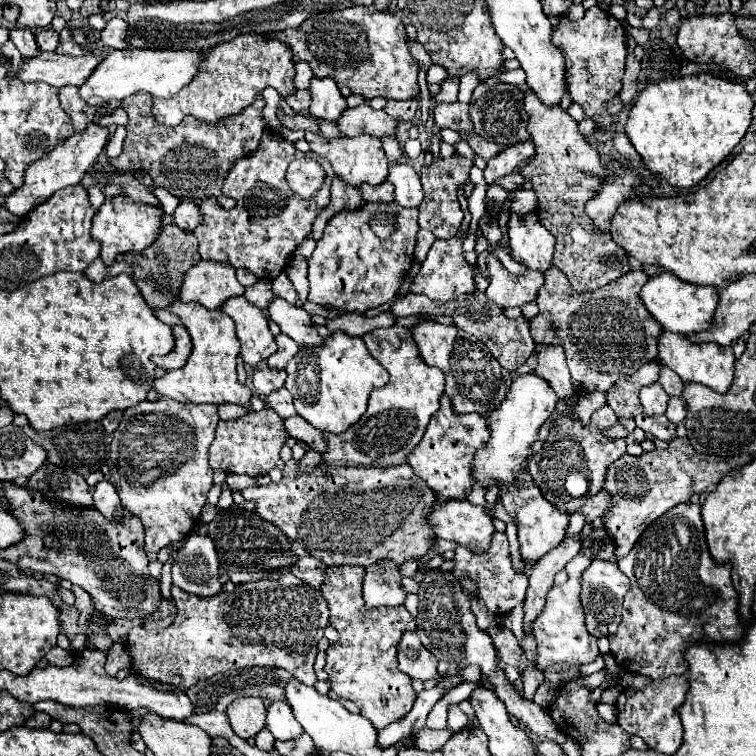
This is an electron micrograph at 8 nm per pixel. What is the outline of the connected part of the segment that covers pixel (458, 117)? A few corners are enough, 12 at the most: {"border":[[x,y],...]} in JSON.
{"border":[[436,105],[434,123],[458,133],[472,131],[470,105]]}

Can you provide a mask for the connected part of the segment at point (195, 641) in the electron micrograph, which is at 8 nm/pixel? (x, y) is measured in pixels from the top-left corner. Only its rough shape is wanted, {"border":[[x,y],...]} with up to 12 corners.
{"border":[[292,573],[198,597],[130,629],[134,673],[188,689],[228,669],[316,685],[328,625]]}

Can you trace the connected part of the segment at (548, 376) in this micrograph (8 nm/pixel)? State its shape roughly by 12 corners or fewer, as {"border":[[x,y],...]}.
{"border":[[536,345],[536,373],[558,397],[574,395],[564,349]]}

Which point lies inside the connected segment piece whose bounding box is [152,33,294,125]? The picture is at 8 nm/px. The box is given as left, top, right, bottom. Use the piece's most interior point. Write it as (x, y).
(232, 74)

